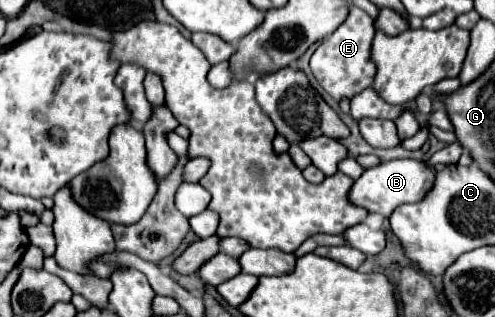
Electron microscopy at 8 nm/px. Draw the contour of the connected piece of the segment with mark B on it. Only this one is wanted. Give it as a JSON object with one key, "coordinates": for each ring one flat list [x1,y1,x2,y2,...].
{"coordinates":[[410,158,380,162,378,166,364,170,364,174,352,184,352,188,348,192,348,200,354,206,364,208,370,214,382,214,388,218,400,204,418,202,432,188,434,174,436,174,434,168,426,168,424,162,410,160]]}

